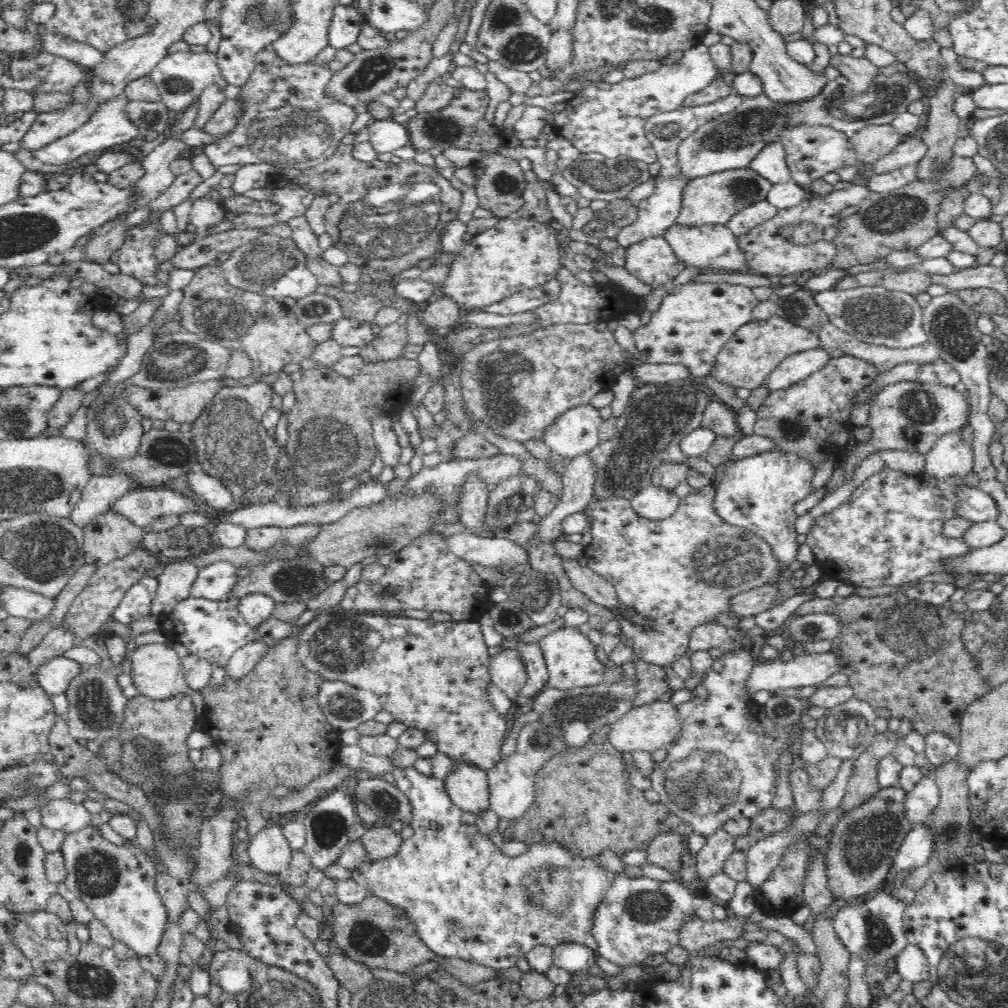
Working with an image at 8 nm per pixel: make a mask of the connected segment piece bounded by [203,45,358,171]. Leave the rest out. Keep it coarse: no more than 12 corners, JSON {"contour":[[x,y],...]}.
{"contour":[[258,52],[215,168],[330,158],[358,116],[313,62]]}

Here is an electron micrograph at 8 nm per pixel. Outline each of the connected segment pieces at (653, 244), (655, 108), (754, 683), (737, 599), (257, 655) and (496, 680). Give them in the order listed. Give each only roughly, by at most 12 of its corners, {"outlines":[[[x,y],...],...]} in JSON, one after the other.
{"outlines":[[[663,236],[626,248],[626,272],[650,290],[669,287],[686,264]],[[700,42],[677,63],[583,83],[550,129],[582,153],[650,164],[645,120],[721,75]],[[806,652],[756,664],[746,694],[818,687],[838,656]],[[776,583],[731,596],[729,610],[754,616],[773,608]],[[245,644],[224,666],[226,679],[240,681],[270,646]],[[519,650],[491,657],[492,683],[516,700],[527,680]]]}

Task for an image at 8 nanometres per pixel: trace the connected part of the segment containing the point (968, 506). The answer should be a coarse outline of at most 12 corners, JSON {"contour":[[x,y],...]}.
{"contour":[[962,483],[955,488],[956,517],[996,520],[989,494]]}

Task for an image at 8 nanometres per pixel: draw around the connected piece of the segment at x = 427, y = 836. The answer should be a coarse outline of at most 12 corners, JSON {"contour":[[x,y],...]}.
{"contour":[[392,774],[414,835],[351,878],[430,952],[494,970],[538,945],[597,952],[618,875],[558,843],[509,857],[445,779]]}

